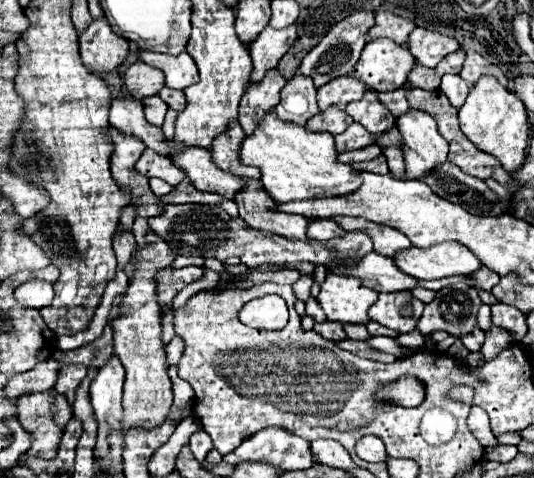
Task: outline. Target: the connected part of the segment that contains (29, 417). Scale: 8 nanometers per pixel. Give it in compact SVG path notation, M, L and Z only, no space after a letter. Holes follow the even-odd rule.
M52 390L18 398L18 420L32 438L28 452L22 456L34 456L42 460L54 458L64 424L70 420L70 416L72 408L66 404L66 398ZM52 402L56 404L54 416L50 410Z

